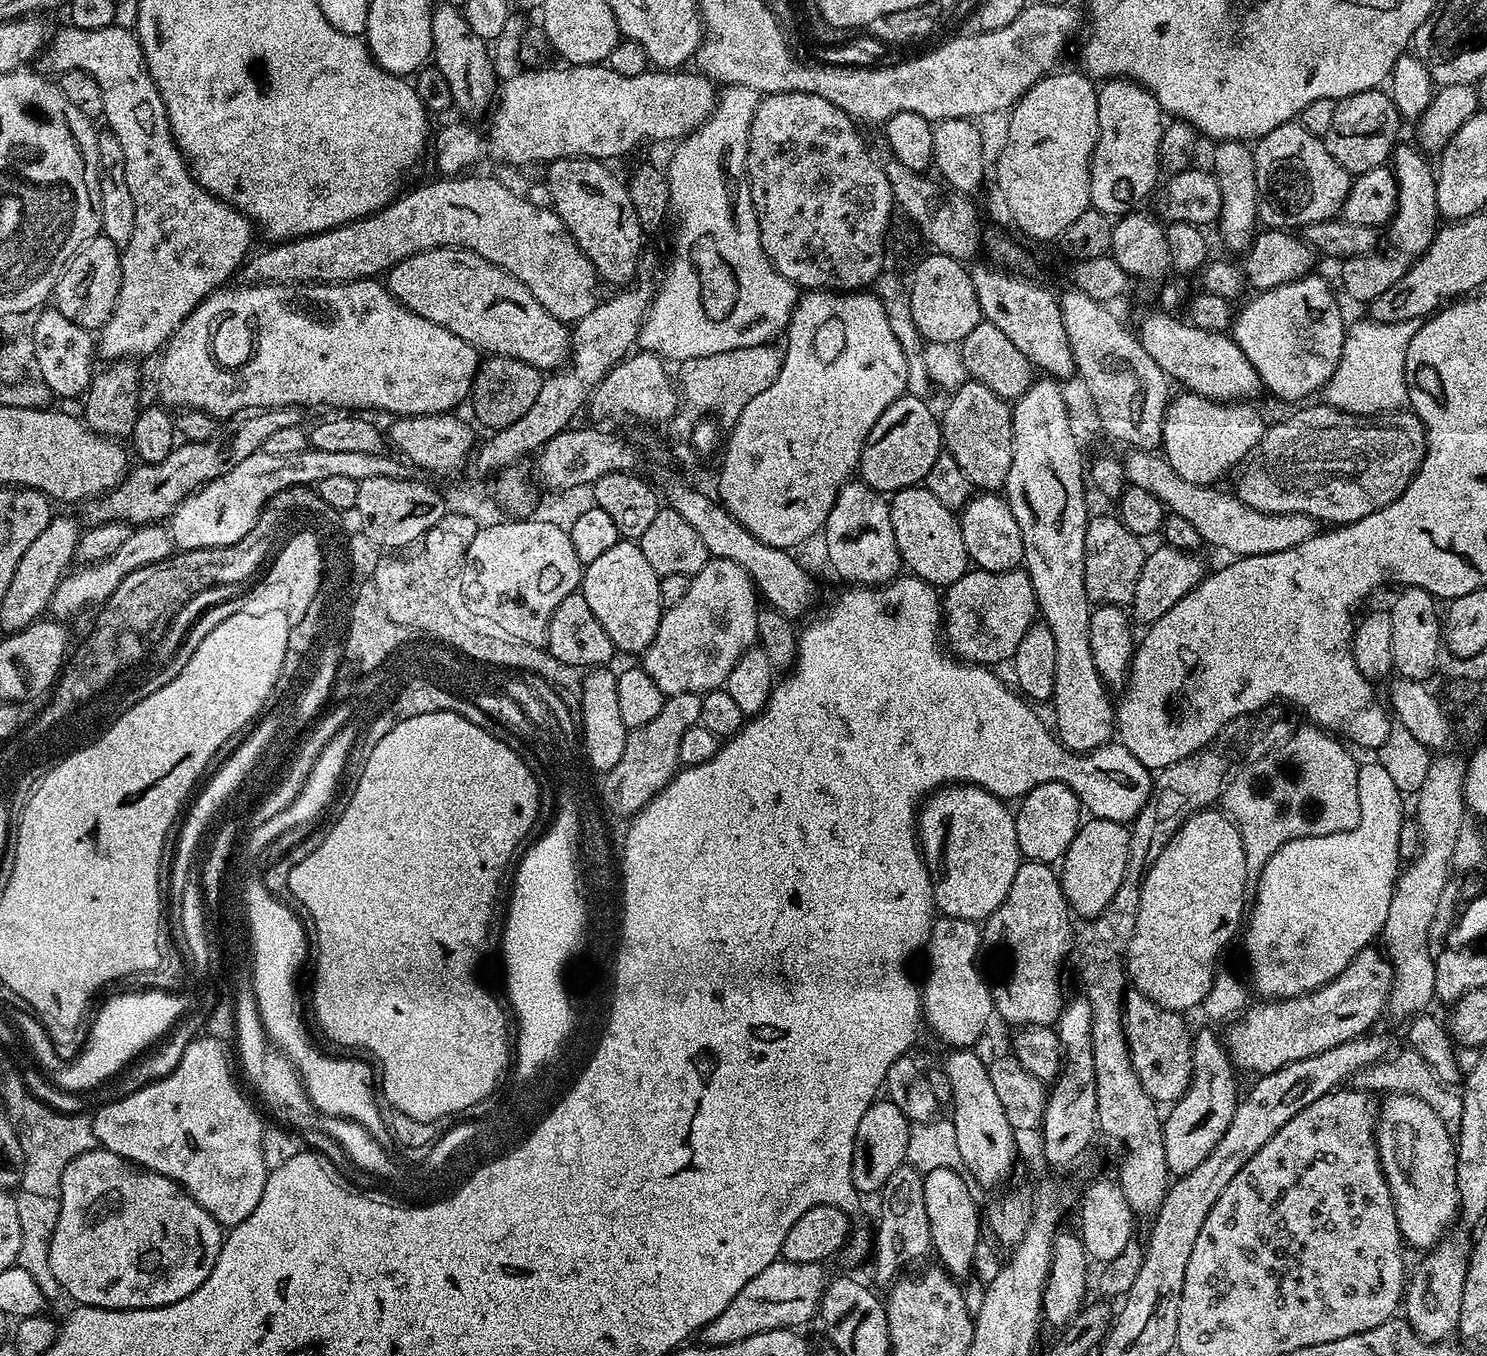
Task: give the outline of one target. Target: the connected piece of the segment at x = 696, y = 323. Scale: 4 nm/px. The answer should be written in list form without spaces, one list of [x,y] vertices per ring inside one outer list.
[[[727,85],[719,93],[716,101],[716,108],[708,117],[707,122],[698,126],[689,136],[675,145],[672,157],[668,160],[666,175],[668,178],[668,190],[670,192],[670,202],[668,207],[671,215],[676,216],[676,237],[672,240],[672,261],[668,264],[668,269],[663,269],[662,279],[659,281],[656,296],[652,299],[652,304],[648,307],[648,315],[644,318],[644,324],[640,328],[639,347],[646,352],[663,358],[665,361],[679,362],[690,358],[706,358],[710,354],[722,354],[726,350],[738,350],[739,348],[749,348],[759,344],[771,344],[777,338],[776,335],[783,333],[787,329],[792,312],[796,309],[798,299],[797,285],[791,284],[778,269],[768,261],[768,255],[762,250],[762,238],[758,230],[758,218],[752,205],[752,195],[748,189],[748,173],[746,165],[748,163],[748,131],[752,125],[752,119],[756,113],[762,99],[761,93],[750,90],[750,86]]]

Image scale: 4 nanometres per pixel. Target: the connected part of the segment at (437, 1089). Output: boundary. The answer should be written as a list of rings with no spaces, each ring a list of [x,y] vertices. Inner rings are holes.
[[[435,712],[434,714],[418,714],[414,718],[406,718],[400,720],[398,726],[394,726],[394,730],[390,730],[386,734],[386,738],[382,738],[382,742],[378,742],[378,746],[372,748],[372,752],[368,755],[368,761],[364,763],[364,769],[358,774],[356,781],[356,789],[350,798],[350,802],[339,813],[340,817],[336,820],[336,825],[327,833],[323,833],[322,839],[316,848],[306,854],[306,858],[295,861],[291,865],[292,869],[288,872],[288,888],[292,891],[292,896],[305,908],[307,919],[314,922],[314,956],[316,952],[316,981],[312,984],[312,1012],[316,1015],[316,1020],[320,1023],[320,1028],[333,1040],[336,1044],[341,1044],[344,1048],[365,1048],[372,1056],[380,1059],[380,1068],[378,1064],[378,1072],[384,1075],[384,1092],[382,1088],[382,1096],[387,1103],[392,1104],[398,1110],[402,1110],[402,1114],[406,1114],[410,1118],[414,1118],[418,1122],[430,1122],[434,1118],[442,1118],[443,1116],[455,1117],[464,1110],[465,1104],[472,1104],[473,1098],[479,1098],[482,1090],[486,1090],[493,1080],[498,1079],[505,1069],[508,1054],[504,1051],[504,1047],[510,1043],[508,1036],[508,1024],[510,1028],[510,1020],[504,1017],[504,1012],[500,1009],[500,1004],[494,997],[488,993],[486,985],[480,981],[480,963],[484,960],[484,955],[488,952],[488,927],[492,924],[492,907],[496,904],[496,895],[500,892],[500,879],[504,876],[504,871],[508,868],[508,863],[517,855],[516,847],[523,842],[528,836],[528,831],[536,824],[536,815],[542,809],[542,801],[540,799],[540,787],[534,778],[529,761],[523,755],[519,756],[514,749],[508,744],[503,744],[500,736],[491,736],[486,734],[486,730],[478,730],[478,726],[474,726],[474,722],[466,722],[466,718],[462,718],[453,712]]]

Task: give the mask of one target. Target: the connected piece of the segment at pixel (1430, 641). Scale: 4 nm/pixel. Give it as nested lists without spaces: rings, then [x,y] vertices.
[[[1405,587],[1404,592],[1390,605],[1392,621],[1390,630],[1394,630],[1392,649],[1393,669],[1403,679],[1427,681],[1431,672],[1437,671],[1442,651],[1442,612],[1436,609],[1437,597],[1431,596],[1421,588]]]

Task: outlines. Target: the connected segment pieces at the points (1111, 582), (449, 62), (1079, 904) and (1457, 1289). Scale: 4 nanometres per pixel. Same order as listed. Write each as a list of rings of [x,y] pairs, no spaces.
[[[1093,515],[1086,526],[1086,594],[1093,605],[1131,605],[1134,585],[1142,574],[1142,562],[1146,555],[1141,537],[1135,536],[1115,515]]]
[[[437,3],[432,9],[432,56],[434,57],[434,66],[441,72],[445,79],[446,86],[450,88],[453,105],[461,108],[468,116],[480,116],[493,107],[494,97],[498,92],[498,79],[496,68],[493,64],[493,53],[489,45],[470,26],[466,26],[466,18],[459,7],[452,4]]]
[[[1088,818],[1081,823],[1075,838],[1064,851],[1058,875],[1069,909],[1077,917],[1100,916],[1102,910],[1106,910],[1110,898],[1114,898],[1118,885],[1126,874],[1126,858],[1130,850],[1128,833],[1129,829],[1121,821]]]
[[[1445,1238],[1431,1249],[1420,1260],[1420,1265],[1416,1269],[1411,1269],[1404,1285],[1404,1299],[1402,1301],[1402,1316],[1418,1335],[1425,1340],[1447,1340],[1457,1331],[1462,1314],[1462,1290],[1464,1289],[1464,1279],[1468,1273],[1469,1251],[1462,1248],[1458,1240]]]

